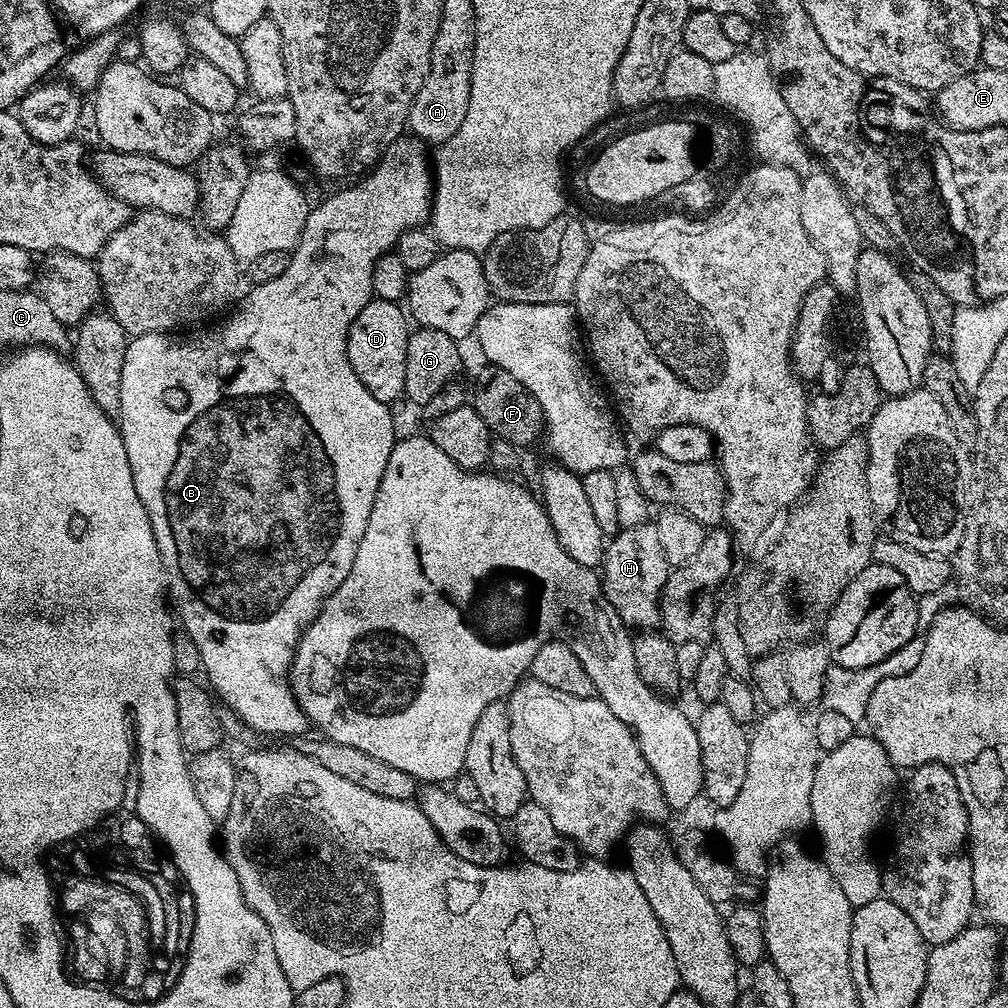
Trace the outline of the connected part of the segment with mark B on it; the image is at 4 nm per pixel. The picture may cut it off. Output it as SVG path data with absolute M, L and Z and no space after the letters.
M412 138L394 141L380 157L376 167L356 182L361 184L326 197L317 208L315 205L308 213L300 241L292 249L289 265L282 276L250 287L252 289L245 294L244 301L242 296L235 305L236 313L221 328L212 328L197 340L183 340L180 337L183 335L180 334L155 332L131 337L128 341L126 362L122 362L122 406L118 427L126 446L134 490L138 490L142 506L146 506L146 514L158 542L158 554L164 563L166 588L175 615L179 623L180 620L184 623L183 631L192 639L194 646L198 646L203 675L208 675L207 683L211 691L221 701L224 699L228 703L227 711L240 717L240 721L256 734L265 732L268 736L284 734L296 738L307 733L304 731L310 728L308 716L300 709L296 696L292 693L292 657L296 645L300 643L300 637L315 622L316 615L334 594L334 590L346 582L346 574L350 574L354 566L358 542L362 542L362 534L366 534L366 522L370 522L370 510L378 494L380 479L398 439L396 428L392 425L394 413L391 407L378 402L378 398L374 398L374 394L370 394L370 390L358 382L358 374L354 374L350 366L346 342L354 318L358 318L361 310L373 299L372 275L380 257L389 255L395 249L406 229L419 228L429 223L434 176L430 171L430 156L423 150L425 151Z

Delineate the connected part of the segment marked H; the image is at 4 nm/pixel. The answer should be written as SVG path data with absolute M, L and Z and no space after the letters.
M655 523L621 527L607 541L602 565L604 597L620 616L620 621L632 630L652 630L660 623L660 595L668 581L670 565L658 542Z

